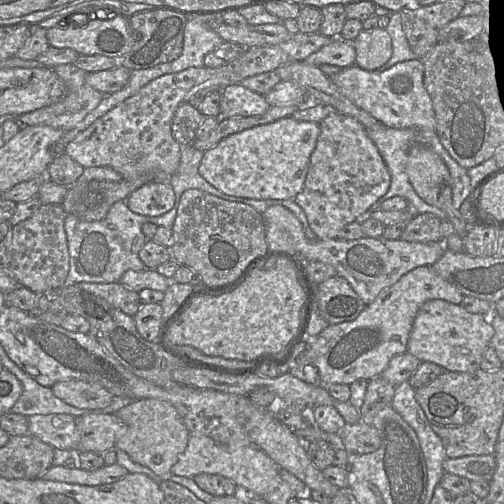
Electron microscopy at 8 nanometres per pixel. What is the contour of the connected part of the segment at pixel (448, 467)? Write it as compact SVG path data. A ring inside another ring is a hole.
M470 455L446 458L442 464L445 473L461 476L469 481L490 482L496 470L494 455Z

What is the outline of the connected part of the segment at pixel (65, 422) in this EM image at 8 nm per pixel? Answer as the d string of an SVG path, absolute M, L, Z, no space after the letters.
M34 414L28 417L29 434L41 441L61 450L76 450L80 441L80 434L75 424L75 417L69 414Z

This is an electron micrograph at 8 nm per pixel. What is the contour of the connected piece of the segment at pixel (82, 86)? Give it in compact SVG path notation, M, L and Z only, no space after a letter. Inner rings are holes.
M74 63L60 64L53 70L65 84L65 95L54 104L5 119L17 119L28 126L47 125L70 130L100 104L104 94L87 84L87 72Z

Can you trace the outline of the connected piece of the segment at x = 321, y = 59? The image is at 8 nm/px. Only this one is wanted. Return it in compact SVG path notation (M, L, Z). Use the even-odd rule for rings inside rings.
M334 38L326 46L308 56L304 63L319 67L323 64L346 68L355 65L356 52L353 42Z

